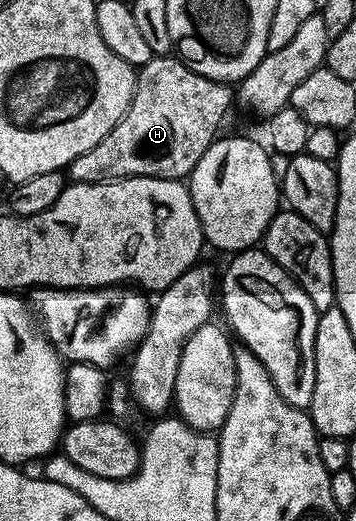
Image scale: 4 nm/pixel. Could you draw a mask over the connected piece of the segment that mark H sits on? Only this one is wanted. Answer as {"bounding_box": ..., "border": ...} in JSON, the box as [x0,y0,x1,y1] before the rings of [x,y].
{"bounding_box":[67,56,235,182],"border":[[[155,56],[148,64],[136,71],[137,87],[125,115],[83,156],[67,167],[67,178],[74,182],[110,182],[116,178],[176,178],[188,179],[190,172],[199,164],[199,156],[218,137],[217,129],[225,113],[235,102],[235,94],[224,82],[213,82],[207,76],[195,73],[176,56]]]}

